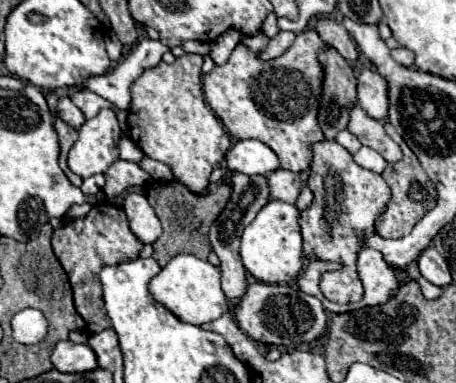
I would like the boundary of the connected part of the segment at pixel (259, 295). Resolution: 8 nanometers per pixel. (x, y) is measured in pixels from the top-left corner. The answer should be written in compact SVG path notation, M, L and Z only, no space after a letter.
M254 282L248 286L240 306L236 308L238 326L258 344L282 346L292 352L304 342L312 342L326 330L326 310L314 296L300 292L294 284L264 284Z

